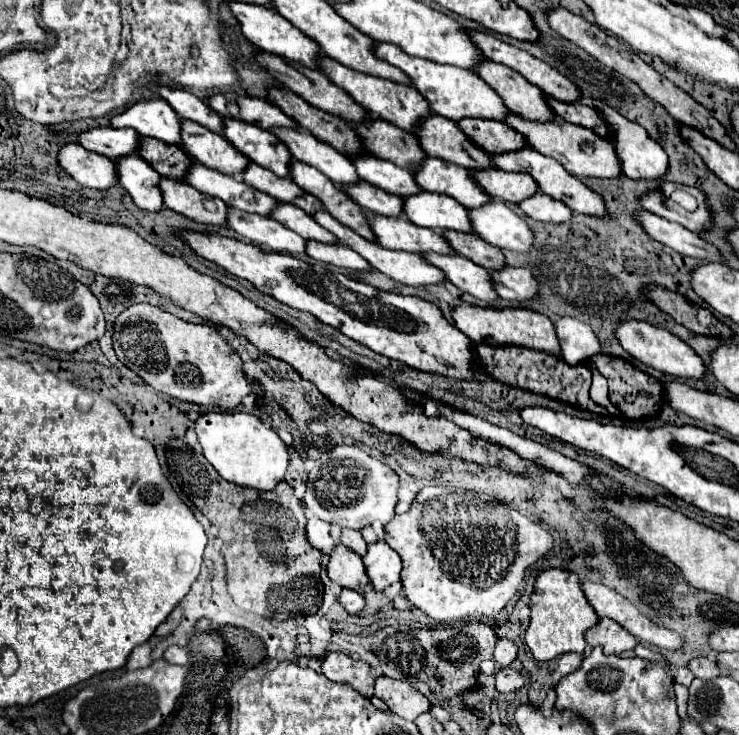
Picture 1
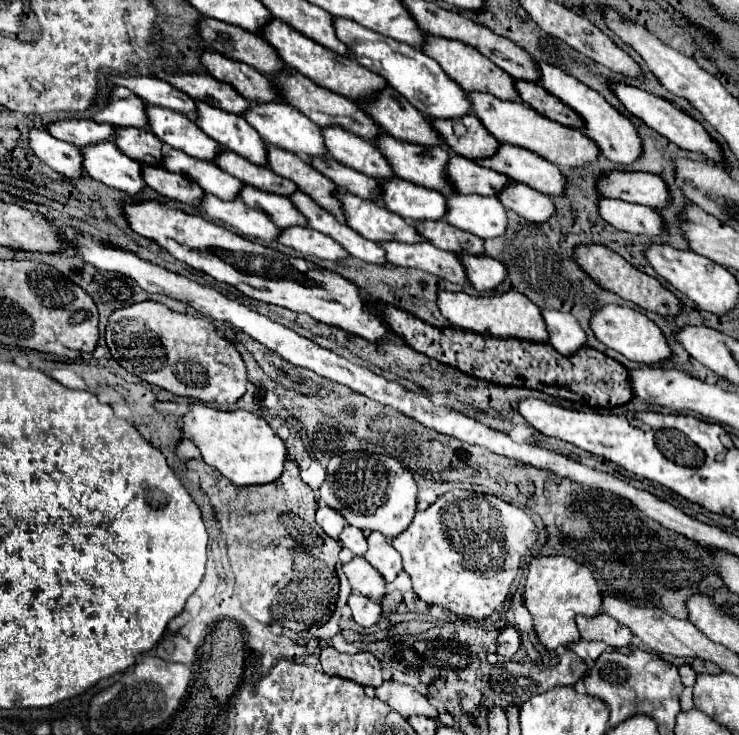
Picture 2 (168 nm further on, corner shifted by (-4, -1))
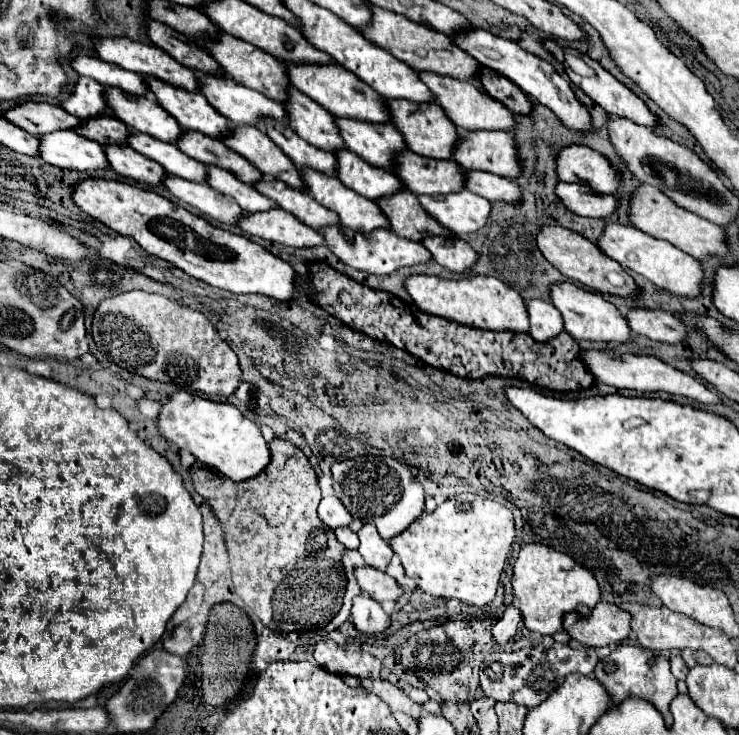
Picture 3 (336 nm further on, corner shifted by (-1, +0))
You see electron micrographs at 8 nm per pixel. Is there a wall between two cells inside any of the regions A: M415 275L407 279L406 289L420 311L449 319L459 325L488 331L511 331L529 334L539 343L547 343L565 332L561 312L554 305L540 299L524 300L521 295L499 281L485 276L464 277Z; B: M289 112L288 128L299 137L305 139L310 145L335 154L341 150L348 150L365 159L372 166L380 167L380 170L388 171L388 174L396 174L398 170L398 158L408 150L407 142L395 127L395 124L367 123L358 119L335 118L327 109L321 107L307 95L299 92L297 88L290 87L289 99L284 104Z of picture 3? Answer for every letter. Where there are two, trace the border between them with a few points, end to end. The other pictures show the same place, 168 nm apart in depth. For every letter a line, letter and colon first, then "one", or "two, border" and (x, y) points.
A: two, border (526, 300), (528, 317), (529, 333)
B: two, border (336, 118), (335, 122), (346, 149)

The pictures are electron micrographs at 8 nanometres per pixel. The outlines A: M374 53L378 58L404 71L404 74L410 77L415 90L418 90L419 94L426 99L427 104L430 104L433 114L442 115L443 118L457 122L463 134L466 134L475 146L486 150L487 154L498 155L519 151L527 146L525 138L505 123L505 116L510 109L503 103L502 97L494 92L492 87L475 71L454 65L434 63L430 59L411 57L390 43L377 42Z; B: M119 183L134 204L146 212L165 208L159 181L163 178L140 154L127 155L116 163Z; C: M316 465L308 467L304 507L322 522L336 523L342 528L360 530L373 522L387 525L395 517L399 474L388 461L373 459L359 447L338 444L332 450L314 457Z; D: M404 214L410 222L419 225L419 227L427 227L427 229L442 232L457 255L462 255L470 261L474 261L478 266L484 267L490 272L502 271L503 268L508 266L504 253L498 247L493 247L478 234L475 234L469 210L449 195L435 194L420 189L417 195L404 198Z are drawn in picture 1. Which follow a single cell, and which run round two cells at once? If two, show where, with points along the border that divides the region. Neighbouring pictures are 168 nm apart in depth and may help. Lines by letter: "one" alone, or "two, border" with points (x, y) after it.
A: two, border (503, 121), (492, 118), (465, 117), (457, 122)
B: one
C: one
D: two, border (442, 232), (449, 229), (474, 234)

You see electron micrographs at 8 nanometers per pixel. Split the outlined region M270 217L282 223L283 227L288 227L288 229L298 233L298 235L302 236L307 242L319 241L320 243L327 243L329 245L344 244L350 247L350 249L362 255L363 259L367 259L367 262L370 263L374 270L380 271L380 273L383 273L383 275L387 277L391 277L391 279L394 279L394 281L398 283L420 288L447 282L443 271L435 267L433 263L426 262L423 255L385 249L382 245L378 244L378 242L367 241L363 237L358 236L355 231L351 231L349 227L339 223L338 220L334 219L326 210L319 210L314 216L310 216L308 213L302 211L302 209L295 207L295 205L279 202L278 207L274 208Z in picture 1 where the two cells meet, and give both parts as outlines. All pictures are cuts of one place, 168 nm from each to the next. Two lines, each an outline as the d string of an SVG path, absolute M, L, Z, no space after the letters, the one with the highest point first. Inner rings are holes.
M279 202L278 207L274 208L270 217L282 223L283 227L288 227L288 229L298 233L307 242L319 241L329 245L339 244L339 240L335 238L334 234L330 234L330 231L315 222L313 216L308 215L295 205Z
M319 210L318 213L315 213L313 219L315 219L315 222L319 225L322 225L324 229L330 231L330 234L334 234L335 238L338 238L339 244L350 247L350 249L356 251L359 255L362 255L363 259L367 259L367 262L370 263L374 270L380 271L380 273L383 273L383 275L387 277L391 277L391 279L394 279L394 281L398 283L420 288L447 282L443 271L439 270L438 267L435 267L433 263L426 262L423 255L419 255L419 253L385 249L382 245L378 244L378 242L367 241L363 237L358 236L355 231L351 231L349 227L339 223L338 220L334 219L334 217L332 217L330 213L327 213L326 210Z

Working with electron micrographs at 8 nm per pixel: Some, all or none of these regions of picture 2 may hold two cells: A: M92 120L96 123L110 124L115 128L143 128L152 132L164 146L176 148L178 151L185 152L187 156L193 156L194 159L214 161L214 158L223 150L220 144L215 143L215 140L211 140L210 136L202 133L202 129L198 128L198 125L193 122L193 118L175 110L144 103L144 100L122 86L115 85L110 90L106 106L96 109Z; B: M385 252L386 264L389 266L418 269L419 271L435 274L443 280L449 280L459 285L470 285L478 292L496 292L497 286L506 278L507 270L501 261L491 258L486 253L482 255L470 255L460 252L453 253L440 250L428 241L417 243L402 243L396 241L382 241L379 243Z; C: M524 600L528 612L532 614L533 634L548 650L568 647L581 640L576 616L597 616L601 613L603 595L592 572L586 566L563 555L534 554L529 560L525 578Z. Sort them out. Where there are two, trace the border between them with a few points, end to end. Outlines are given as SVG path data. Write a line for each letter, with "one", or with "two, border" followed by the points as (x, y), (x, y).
A: two, border (146, 103), (144, 109), (145, 115), (148, 118), (149, 130)
B: two, border (456, 253), (455, 255), (464, 269), (465, 278), (469, 284)
C: one

